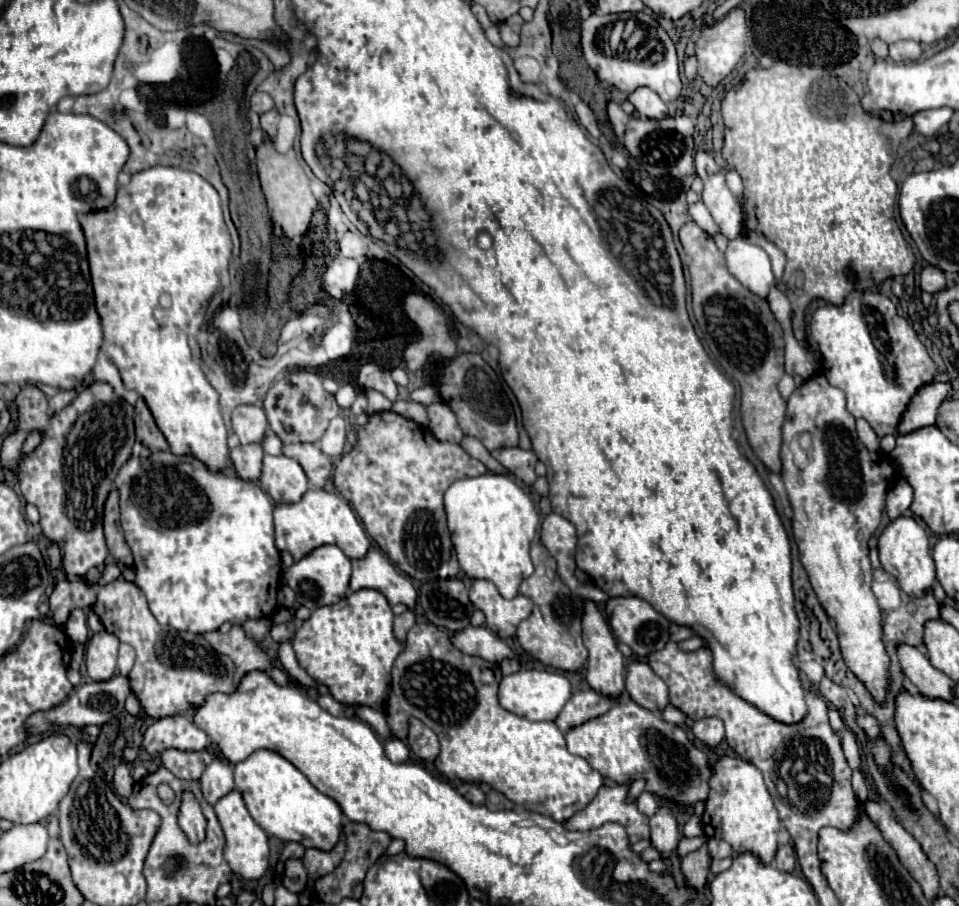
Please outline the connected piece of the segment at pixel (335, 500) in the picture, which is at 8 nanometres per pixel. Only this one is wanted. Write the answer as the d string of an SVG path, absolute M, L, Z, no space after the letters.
M308 490L294 504L274 504L274 526L276 526L276 546L282 552L290 552L294 560L300 560L314 548L322 544L338 546L348 558L362 558L370 548L370 540L352 512L350 504L338 494L326 490Z

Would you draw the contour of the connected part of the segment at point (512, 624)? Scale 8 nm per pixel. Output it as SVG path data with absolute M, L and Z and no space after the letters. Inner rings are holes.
M474 580L470 586L470 600L486 616L486 626L496 632L502 640L516 634L518 624L530 616L532 600L518 594L512 600L500 596L496 586L488 580Z

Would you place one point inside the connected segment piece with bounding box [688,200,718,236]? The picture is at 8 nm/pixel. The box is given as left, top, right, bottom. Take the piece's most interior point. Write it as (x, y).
(700, 215)

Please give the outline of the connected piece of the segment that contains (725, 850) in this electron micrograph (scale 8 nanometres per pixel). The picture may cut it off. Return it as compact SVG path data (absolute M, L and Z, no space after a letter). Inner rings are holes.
M718 838L708 840L708 850L710 850L712 858L728 858L728 856L732 856L730 844L724 842L724 840L718 840Z

